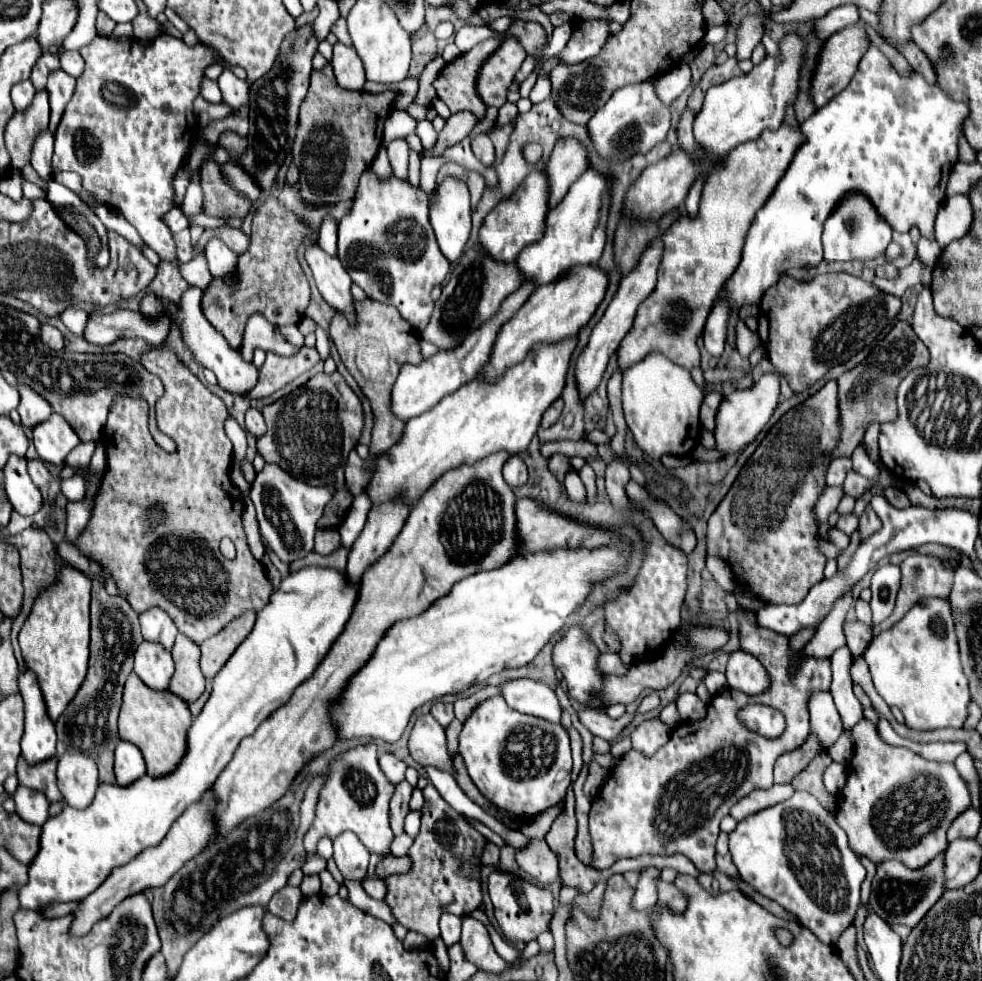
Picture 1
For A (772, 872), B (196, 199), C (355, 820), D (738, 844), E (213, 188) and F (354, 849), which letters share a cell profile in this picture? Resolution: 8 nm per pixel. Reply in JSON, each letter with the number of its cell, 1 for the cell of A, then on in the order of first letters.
{"A":1,"B":2,"C":3,"D":1,"E":4,"F":5}

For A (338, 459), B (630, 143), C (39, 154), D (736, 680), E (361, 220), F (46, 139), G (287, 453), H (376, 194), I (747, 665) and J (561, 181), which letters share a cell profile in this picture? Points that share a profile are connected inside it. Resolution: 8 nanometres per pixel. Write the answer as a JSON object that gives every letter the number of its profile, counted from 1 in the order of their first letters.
{"A":1,"B":2,"C":3,"D":4,"E":5,"F":3,"G":1,"H":5,"I":4,"J":6}

